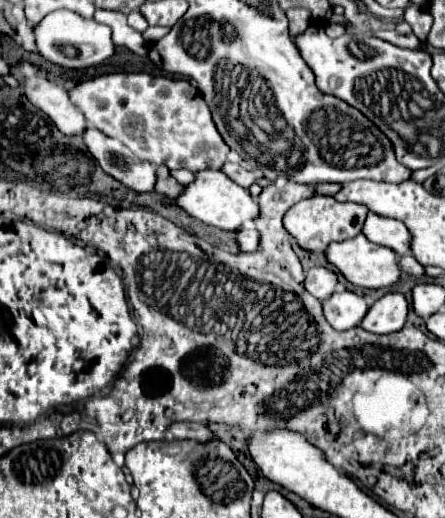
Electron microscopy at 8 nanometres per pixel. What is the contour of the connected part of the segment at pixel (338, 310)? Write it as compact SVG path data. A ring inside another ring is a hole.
M334 293L330 299L322 303L322 311L326 321L336 331L346 331L356 327L368 311L368 305L362 295L356 293Z

